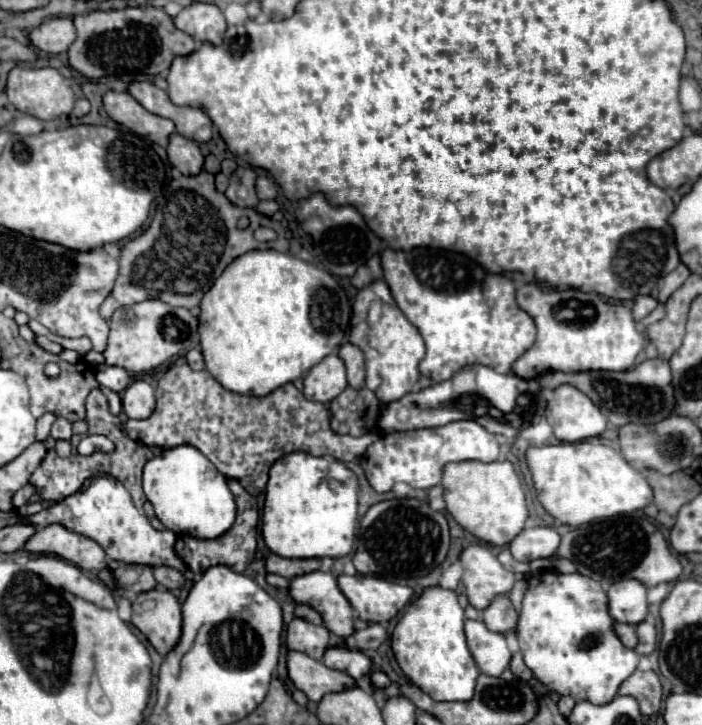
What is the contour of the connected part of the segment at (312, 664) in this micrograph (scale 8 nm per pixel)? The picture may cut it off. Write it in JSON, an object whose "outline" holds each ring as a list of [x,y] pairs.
{"outline":[[[289,653],[287,659],[289,679],[301,689],[311,701],[321,701],[327,693],[339,693],[351,687],[357,687],[357,681],[341,671],[333,671],[323,663],[307,657],[305,653]]]}

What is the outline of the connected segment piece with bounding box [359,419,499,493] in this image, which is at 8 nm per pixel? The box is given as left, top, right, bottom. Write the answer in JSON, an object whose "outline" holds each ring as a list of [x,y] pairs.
{"outline":[[[453,421],[441,429],[417,429],[381,435],[367,451],[361,455],[359,463],[365,471],[367,481],[377,493],[387,493],[395,483],[403,481],[415,489],[431,489],[441,483],[443,467],[451,461],[497,461],[499,443],[497,437],[485,431],[479,423]]]}

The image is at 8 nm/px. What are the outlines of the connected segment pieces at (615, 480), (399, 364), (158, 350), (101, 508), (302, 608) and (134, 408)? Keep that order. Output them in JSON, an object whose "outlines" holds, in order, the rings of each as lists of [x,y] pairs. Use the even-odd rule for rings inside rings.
{"outlines":[[[[577,441],[527,449],[527,465],[535,481],[537,499],[549,515],[565,525],[583,525],[595,519],[625,515],[653,503],[647,477],[633,469],[619,451],[609,445]]],[[[383,279],[359,289],[353,303],[349,341],[361,347],[365,355],[367,379],[365,387],[371,389],[383,403],[391,403],[411,393],[419,381],[419,361],[425,357],[425,343],[407,317],[397,309],[393,295]]],[[[147,299],[117,309],[109,325],[109,345],[103,353],[105,363],[123,367],[129,373],[143,373],[169,361],[173,355],[189,351],[197,343],[199,319],[185,307],[171,307],[159,299]]],[[[109,475],[93,477],[81,491],[67,497],[63,503],[55,503],[55,507],[43,509],[35,515],[29,515],[27,521],[35,527],[47,527],[53,523],[59,523],[67,527],[69,531],[75,531],[79,535],[85,535],[93,541],[97,541],[105,555],[115,561],[123,563],[137,563],[147,567],[173,567],[181,573],[187,571],[185,563],[175,553],[175,539],[177,535],[173,531],[157,531],[151,527],[149,519],[137,511],[137,507],[131,501],[129,491]]],[[[297,605],[295,607],[295,615],[305,619],[305,621],[309,621],[309,623],[313,623],[313,625],[321,625],[323,623],[321,615],[313,607],[309,607],[309,605]]],[[[133,381],[123,393],[123,411],[129,419],[147,419],[153,415],[155,391],[145,381]]]]}

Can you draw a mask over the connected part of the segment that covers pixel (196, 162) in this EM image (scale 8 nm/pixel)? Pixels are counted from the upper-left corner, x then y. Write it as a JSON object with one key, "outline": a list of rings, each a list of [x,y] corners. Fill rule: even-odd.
{"outline":[[[173,133],[167,147],[169,161],[183,173],[183,175],[199,175],[205,163],[205,155],[201,153],[199,145],[183,135]]]}

